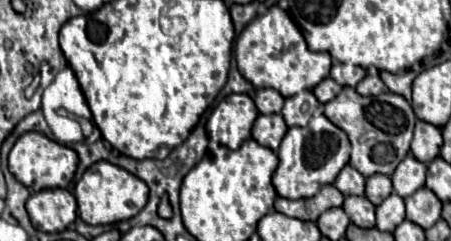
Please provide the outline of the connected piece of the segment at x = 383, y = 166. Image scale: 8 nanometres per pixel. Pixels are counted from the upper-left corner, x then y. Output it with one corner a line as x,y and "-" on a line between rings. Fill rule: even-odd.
343,87
333,101
325,103
325,117
347,133
353,147
349,163
363,177
369,177
373,173
391,175
395,171
397,163
409,153
413,127
417,121
409,101
403,95
389,91
377,97
361,97
353,87
-
367,131
373,131
373,137
361,139
361,135
365,135

